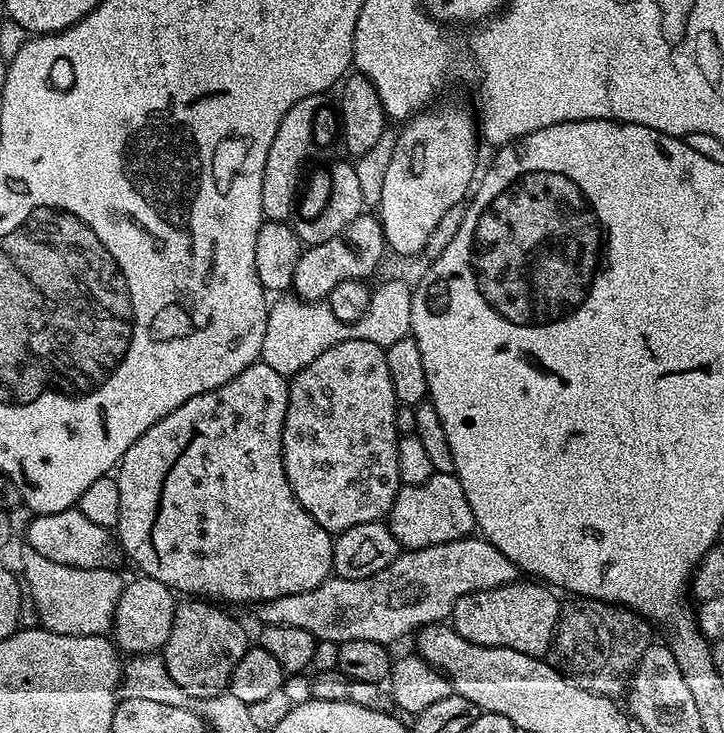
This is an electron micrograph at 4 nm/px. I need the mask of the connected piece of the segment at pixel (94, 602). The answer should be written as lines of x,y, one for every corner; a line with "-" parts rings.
31,550
25,551
25,553
22,580
26,585
27,595
36,608
36,618
39,627
46,628
49,632
57,632
67,636
99,636
111,633
112,619
116,613
118,598
122,594
126,583
125,577
119,576
119,571
111,568
71,568
68,565
59,565
58,562
50,562
49,559

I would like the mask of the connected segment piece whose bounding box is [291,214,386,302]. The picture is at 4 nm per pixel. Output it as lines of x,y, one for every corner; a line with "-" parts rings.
361,214
346,226
330,242
309,244
303,249
298,258
298,266
294,270
294,282
291,291
301,300
313,302
327,301
330,290
340,282
347,280
364,280
380,264
380,259
386,253
384,231
380,225
379,215

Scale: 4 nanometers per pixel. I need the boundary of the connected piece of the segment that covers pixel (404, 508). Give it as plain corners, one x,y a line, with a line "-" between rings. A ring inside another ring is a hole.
438,472
424,484
413,488
401,487
400,493
394,498
394,506
386,517
386,523
404,550
465,540
473,535
476,528
470,502
466,502
466,494
462,494
462,486
451,472

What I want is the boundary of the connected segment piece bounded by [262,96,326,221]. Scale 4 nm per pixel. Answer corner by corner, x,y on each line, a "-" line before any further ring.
311,96
302,98
302,102
294,102
294,106
286,110
286,118
282,118
278,134
274,134
274,142
270,142
270,154
266,154
266,170
262,174
262,210
265,220
287,221
288,215
292,216
297,211
298,197
302,192
302,177
306,172
304,163
312,150
314,151
315,115
325,104
324,96

